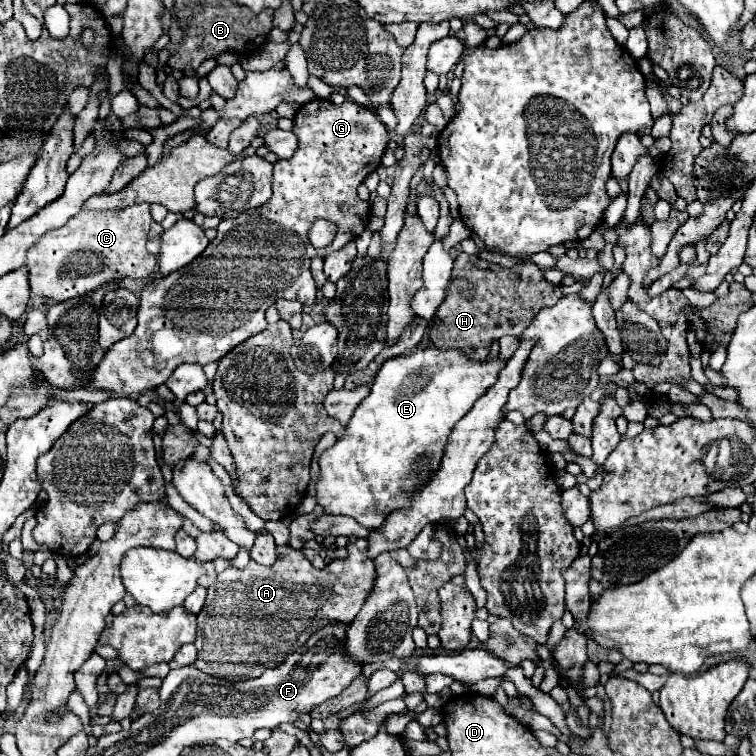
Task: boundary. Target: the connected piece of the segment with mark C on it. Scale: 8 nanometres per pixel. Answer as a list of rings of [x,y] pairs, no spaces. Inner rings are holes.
[[[146,203],[108,211],[82,209],[64,227],[40,237],[40,241],[28,251],[26,265],[30,269],[32,293],[66,301],[124,277],[152,281],[158,259],[146,251],[150,221],[150,207]]]

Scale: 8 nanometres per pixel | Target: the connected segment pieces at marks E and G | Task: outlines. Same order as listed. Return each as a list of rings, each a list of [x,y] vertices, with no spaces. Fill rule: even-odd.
[[[438,347],[416,349],[388,359],[378,371],[370,395],[350,417],[344,435],[320,457],[320,481],[316,483],[318,505],[330,515],[350,515],[368,529],[382,527],[386,515],[394,509],[406,507],[412,501],[412,495],[440,469],[452,427],[464,417],[464,413],[468,413],[468,409],[472,409],[474,401],[496,383],[498,371],[504,365],[506,361],[500,359],[500,353],[494,359],[476,361],[460,349]]]
[[[314,99],[298,109],[294,123],[296,125],[292,131],[298,135],[300,145],[290,159],[282,159],[274,165],[272,199],[258,209],[240,213],[236,219],[222,219],[216,239],[210,241],[210,245],[200,257],[196,257],[196,261],[176,273],[170,273],[164,279],[154,279],[146,285],[146,289],[142,291],[142,307],[138,309],[136,333],[114,343],[112,349],[108,349],[104,361],[100,361],[100,369],[96,369],[96,389],[108,389],[120,397],[140,395],[144,389],[154,389],[162,385],[178,365],[198,361],[200,365],[206,365],[210,361],[220,361],[236,345],[263,331],[267,327],[266,309],[274,305],[276,299],[296,299],[302,305],[314,303],[318,289],[310,272],[310,259],[316,255],[326,257],[328,253],[340,249],[344,243],[352,241],[364,231],[370,205],[366,201],[360,201],[360,197],[356,195],[356,187],[380,165],[390,135],[386,131],[386,125],[376,117],[372,109],[366,109],[352,101],[334,105],[332,101]],[[316,217],[322,217],[338,227],[334,241],[322,249],[312,247],[308,239],[308,231]],[[160,329],[174,331],[176,337],[184,343],[180,355],[176,355],[168,363],[160,363],[160,357],[148,355],[148,345],[154,333]]]

